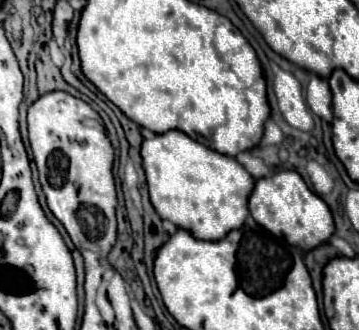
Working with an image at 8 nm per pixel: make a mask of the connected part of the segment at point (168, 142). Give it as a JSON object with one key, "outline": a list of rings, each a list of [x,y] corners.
{"outline":[[[183,131],[157,133],[141,143],[141,159],[151,203],[161,219],[189,229],[197,239],[217,241],[229,229],[237,229],[249,215],[245,201],[253,189],[253,177],[233,157],[217,153]]]}

